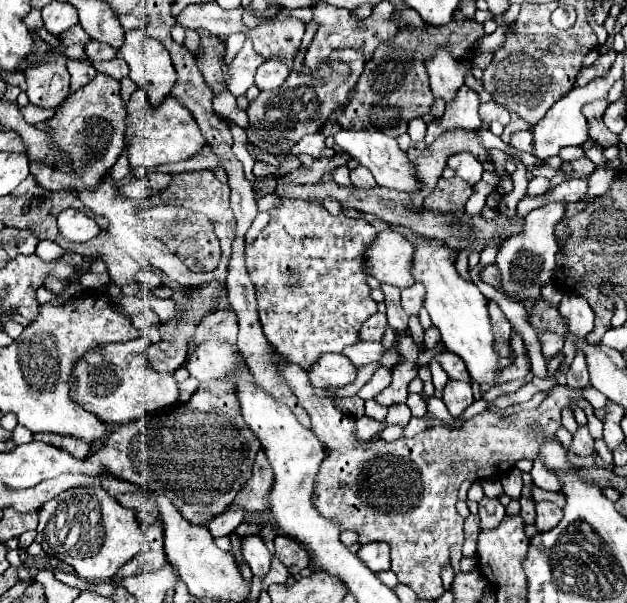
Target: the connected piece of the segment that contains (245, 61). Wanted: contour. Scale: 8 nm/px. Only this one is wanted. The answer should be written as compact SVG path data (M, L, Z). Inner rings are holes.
M250 40L244 42L240 52L234 56L234 60L228 64L228 88L234 96L244 94L254 84L256 68L264 62L264 58L252 48Z

